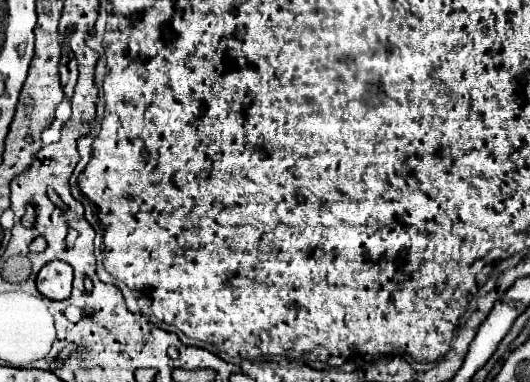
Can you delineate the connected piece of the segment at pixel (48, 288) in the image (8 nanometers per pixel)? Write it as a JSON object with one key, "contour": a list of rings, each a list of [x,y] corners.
{"contour":[[[48,262],[38,272],[36,286],[50,300],[66,300],[72,290],[72,266],[66,262]]]}

